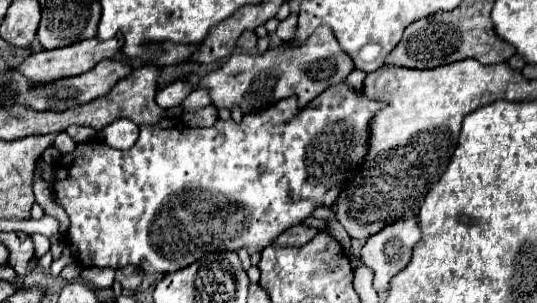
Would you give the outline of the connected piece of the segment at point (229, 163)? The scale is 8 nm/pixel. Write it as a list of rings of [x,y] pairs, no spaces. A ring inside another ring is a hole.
[[[340,83],[336,87],[326,89],[314,101],[310,101],[310,105],[306,109],[298,109],[298,103],[294,101],[294,97],[290,97],[290,101],[280,101],[278,105],[274,105],[274,109],[266,109],[254,117],[244,117],[242,123],[218,121],[218,125],[214,125],[214,127],[194,129],[194,127],[188,127],[182,119],[168,119],[166,117],[156,125],[142,125],[138,143],[134,145],[134,149],[128,149],[128,151],[114,151],[104,141],[78,143],[76,149],[68,155],[70,163],[68,165],[64,165],[64,161],[60,163],[60,167],[64,167],[68,171],[68,177],[66,179],[56,177],[56,181],[54,181],[56,203],[66,211],[66,215],[70,219],[70,227],[64,233],[64,241],[66,241],[66,245],[70,245],[76,251],[76,259],[82,267],[100,267],[100,269],[110,267],[110,269],[118,271],[126,265],[138,265],[138,267],[142,267],[144,273],[158,273],[158,271],[172,273],[172,271],[178,271],[180,267],[186,267],[186,265],[198,261],[198,257],[204,257],[206,253],[214,253],[218,249],[238,251],[240,247],[246,247],[250,253],[254,253],[258,249],[262,251],[282,231],[286,231],[288,227],[298,225],[302,219],[310,217],[314,207],[334,205],[342,183],[362,163],[362,159],[366,155],[366,137],[364,137],[366,123],[370,121],[370,117],[374,117],[374,113],[378,109],[382,109],[382,105],[378,105],[378,101],[368,101],[366,97],[360,95],[360,91],[352,91],[352,89],[348,89],[348,85]]]

